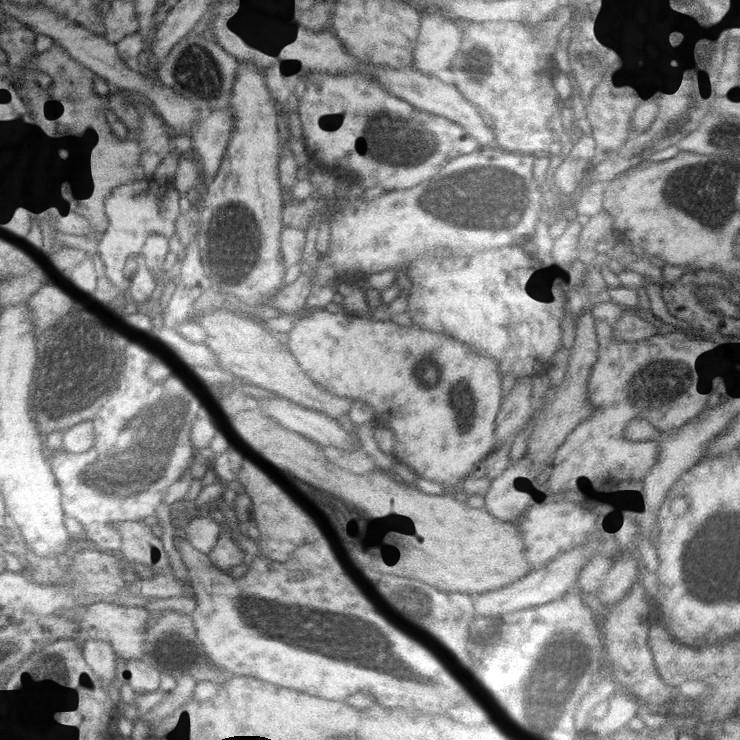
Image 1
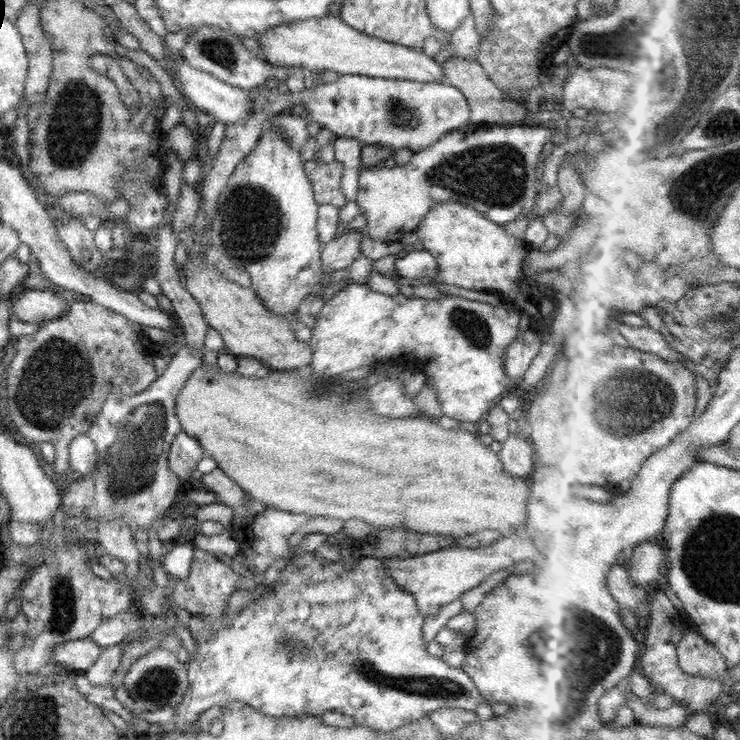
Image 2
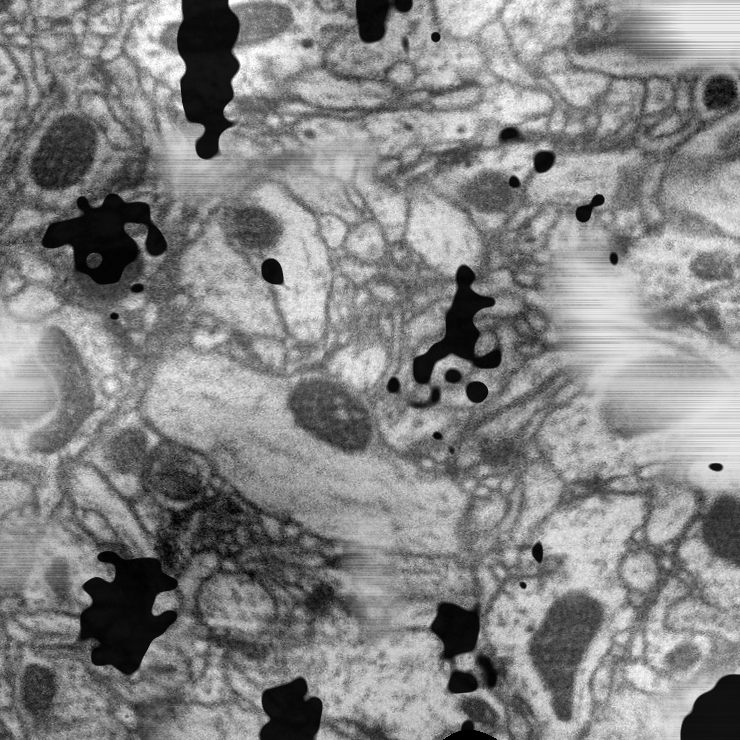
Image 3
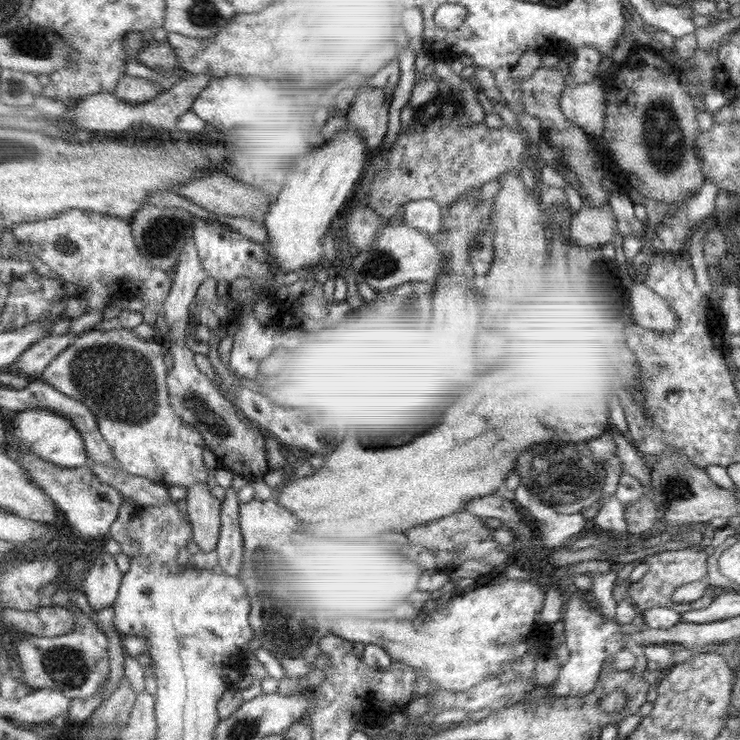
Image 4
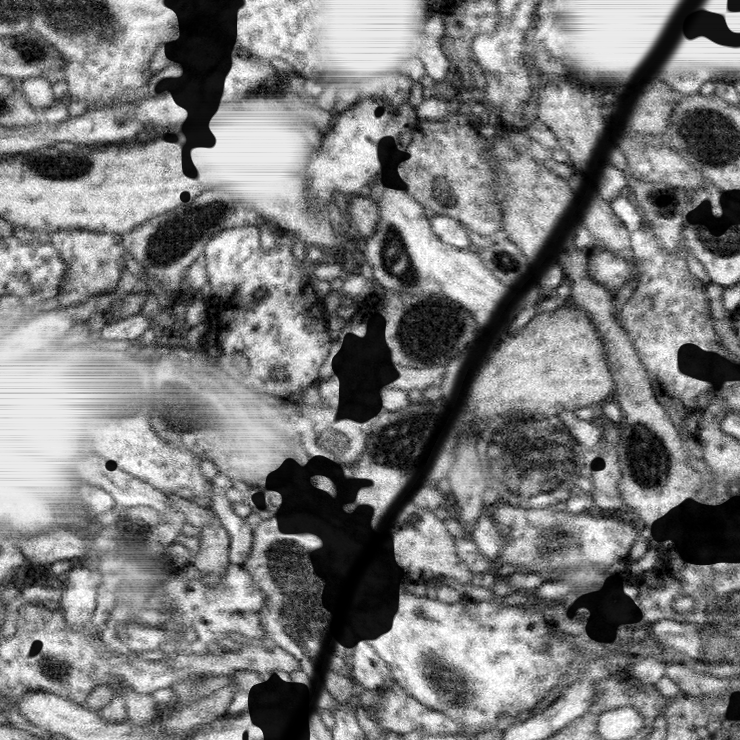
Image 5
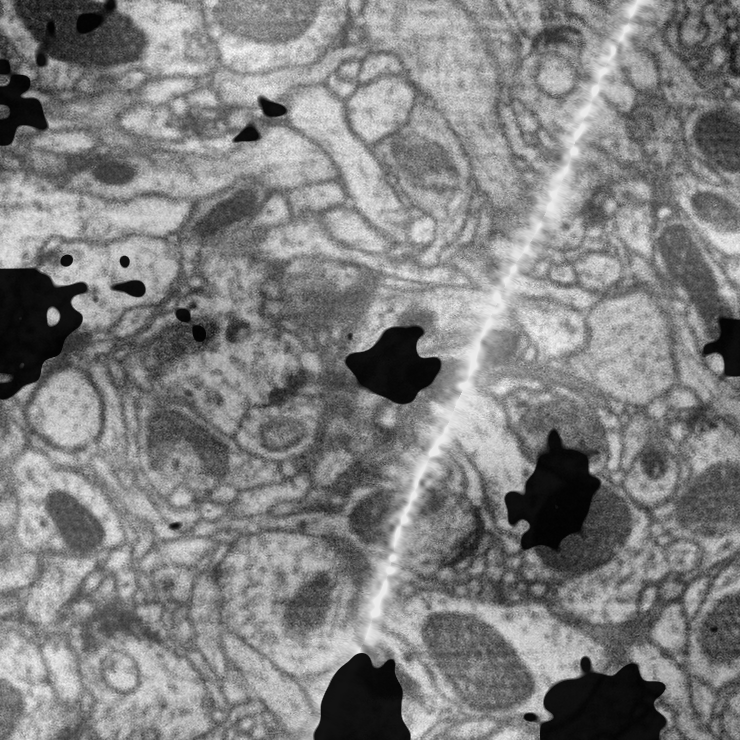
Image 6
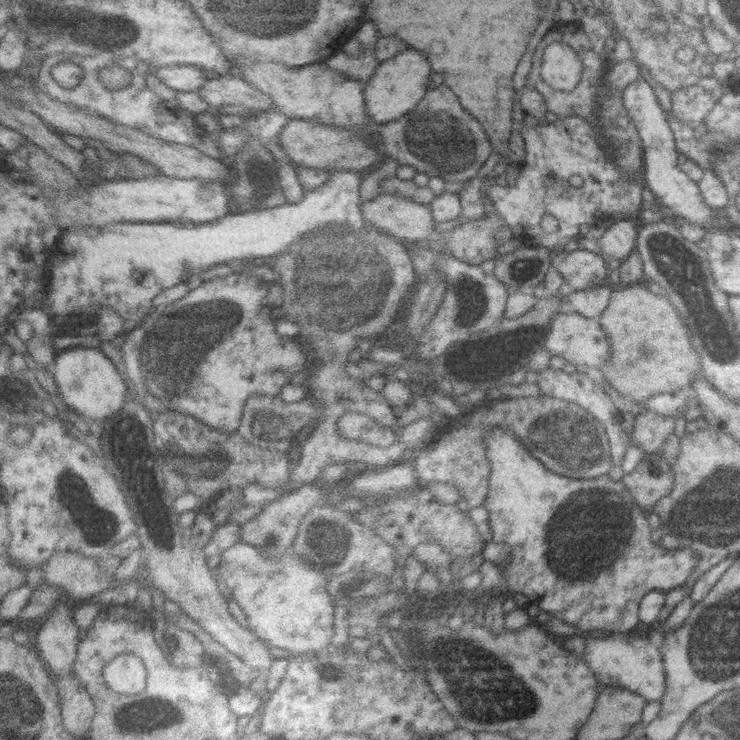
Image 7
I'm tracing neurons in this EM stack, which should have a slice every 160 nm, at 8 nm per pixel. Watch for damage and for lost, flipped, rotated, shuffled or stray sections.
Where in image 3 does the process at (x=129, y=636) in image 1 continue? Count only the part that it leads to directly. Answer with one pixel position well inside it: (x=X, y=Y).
(x=52, y=622)

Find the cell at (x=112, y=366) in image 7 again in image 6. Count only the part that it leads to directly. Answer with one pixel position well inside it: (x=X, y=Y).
(x=69, y=410)

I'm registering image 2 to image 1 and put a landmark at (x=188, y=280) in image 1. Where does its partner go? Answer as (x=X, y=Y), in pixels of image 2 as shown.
(x=200, y=263)

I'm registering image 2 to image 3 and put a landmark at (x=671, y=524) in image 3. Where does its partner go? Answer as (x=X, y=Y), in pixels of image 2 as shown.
(x=658, y=551)

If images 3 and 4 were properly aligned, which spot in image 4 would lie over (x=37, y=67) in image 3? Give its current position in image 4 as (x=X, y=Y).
(x=704, y=40)

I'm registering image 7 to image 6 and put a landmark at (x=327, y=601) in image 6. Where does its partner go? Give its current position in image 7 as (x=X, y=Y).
(x=327, y=593)

